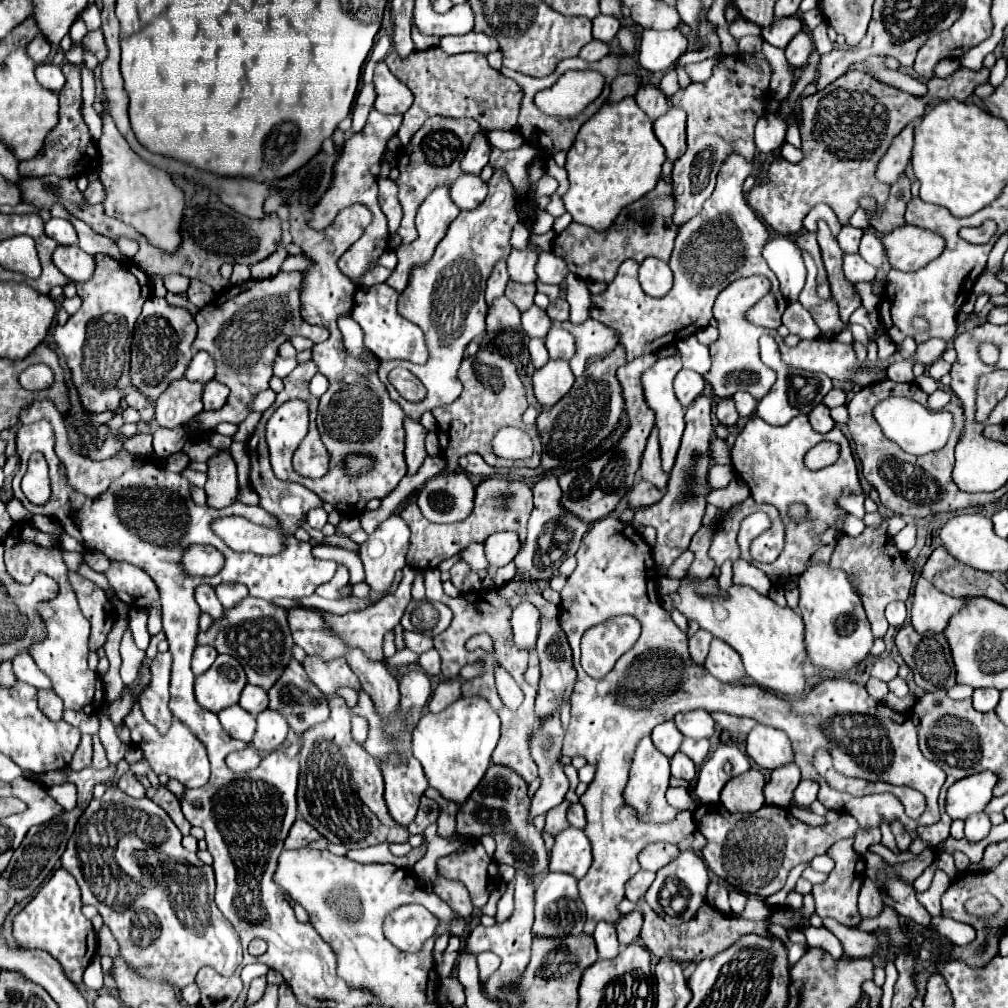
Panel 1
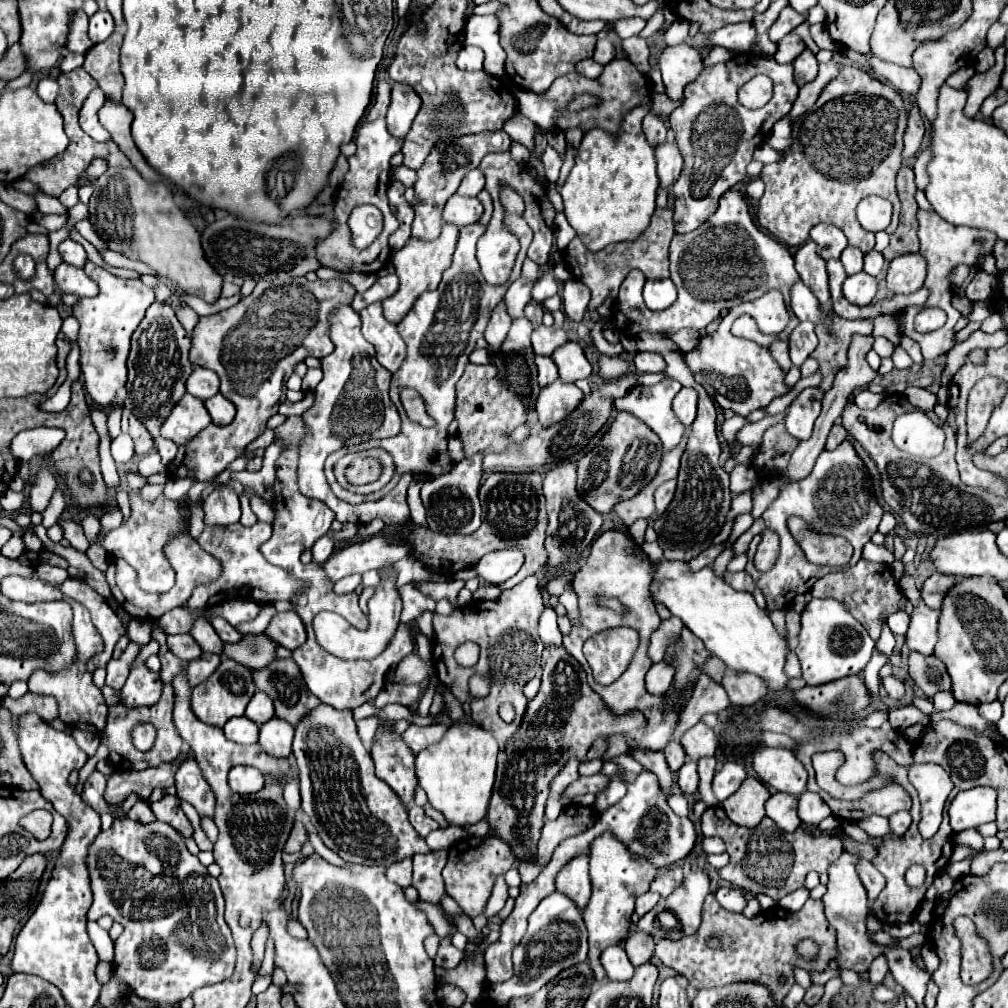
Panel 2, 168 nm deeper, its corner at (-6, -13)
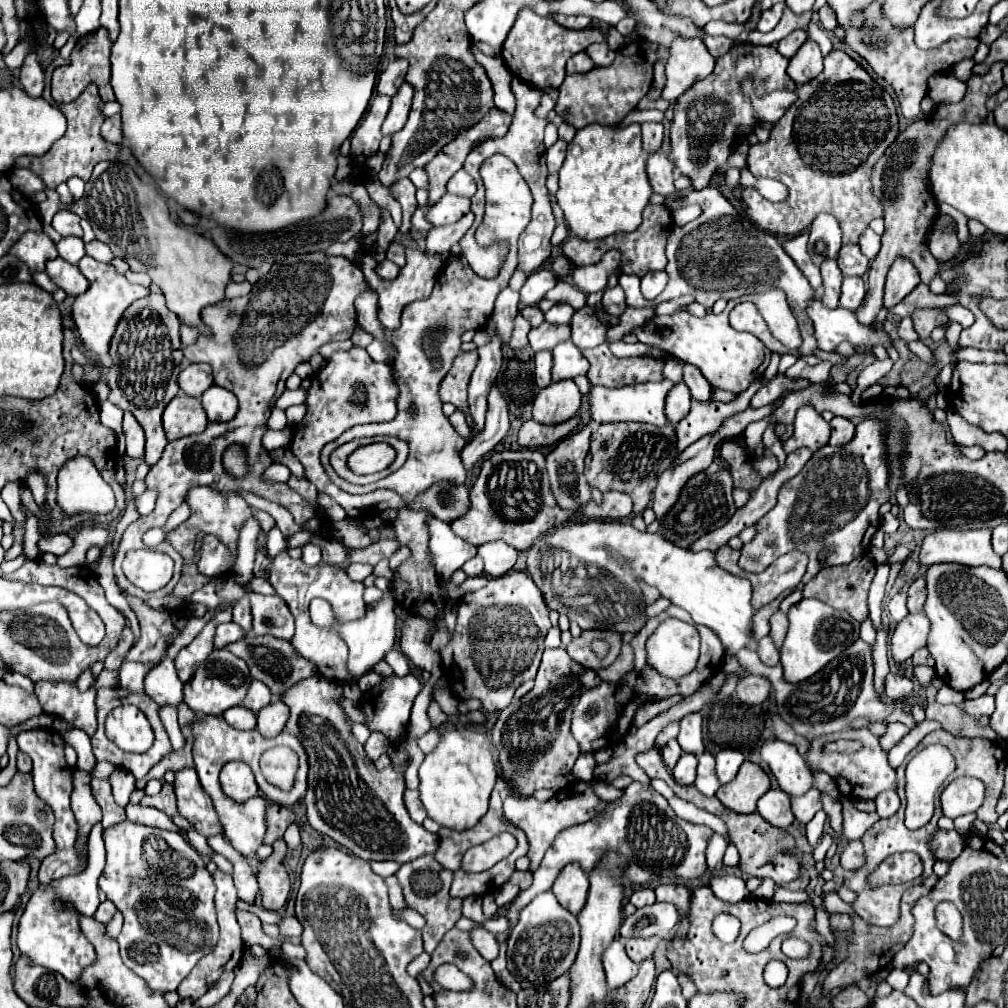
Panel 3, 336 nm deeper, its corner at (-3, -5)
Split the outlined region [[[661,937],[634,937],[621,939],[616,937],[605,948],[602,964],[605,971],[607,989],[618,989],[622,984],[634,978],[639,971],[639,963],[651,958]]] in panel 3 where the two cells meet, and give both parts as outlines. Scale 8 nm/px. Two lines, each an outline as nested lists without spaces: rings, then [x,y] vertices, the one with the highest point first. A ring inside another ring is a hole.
[[[634,937],[625,939],[626,952],[633,962],[642,963],[647,958],[651,958],[657,945],[663,938],[661,937]]]
[[[616,937],[605,948],[602,964],[608,990],[618,989],[622,984],[634,978],[639,971],[639,963],[631,961],[626,952],[624,940],[620,937]]]

